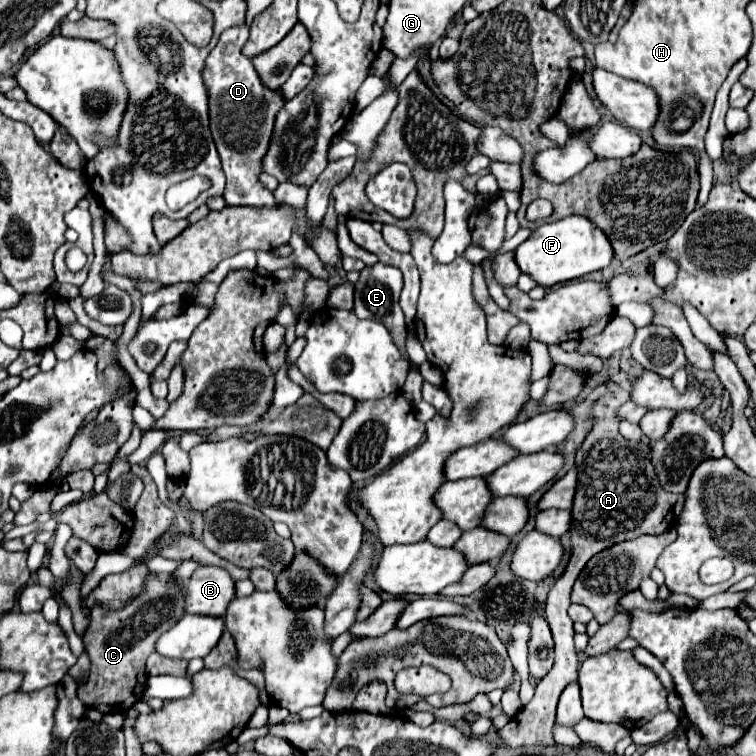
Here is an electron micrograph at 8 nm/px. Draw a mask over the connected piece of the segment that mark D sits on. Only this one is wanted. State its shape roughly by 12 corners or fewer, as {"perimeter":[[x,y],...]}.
{"perimeter":[[248,27],[206,59],[226,205],[276,205],[260,183],[282,93],[244,57]]}

